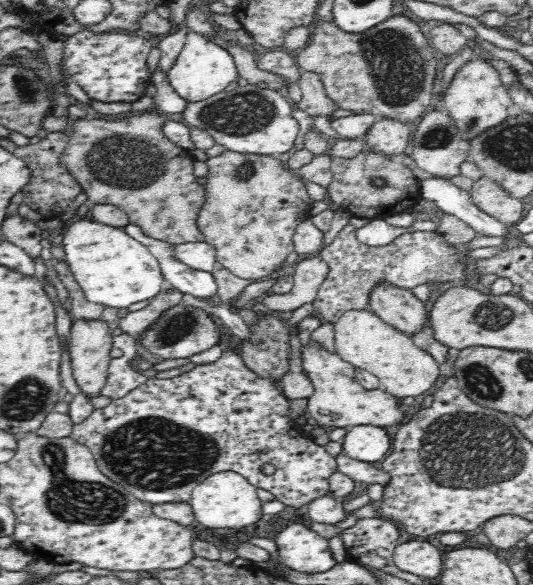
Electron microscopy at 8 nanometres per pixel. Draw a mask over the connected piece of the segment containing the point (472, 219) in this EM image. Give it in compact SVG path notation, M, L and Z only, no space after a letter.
M431 176L420 181L420 197L434 201L440 212L454 215L477 232L477 235L509 237L504 223L481 211L470 201L470 193L463 190L451 178Z

